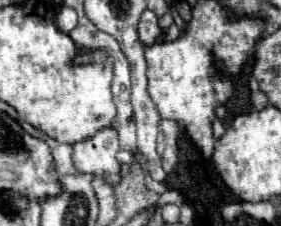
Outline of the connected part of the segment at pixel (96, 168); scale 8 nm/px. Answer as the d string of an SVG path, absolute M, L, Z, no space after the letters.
M103 128L93 138L73 144L73 164L77 172L103 178L107 184L121 182L121 162L117 160L117 130Z

